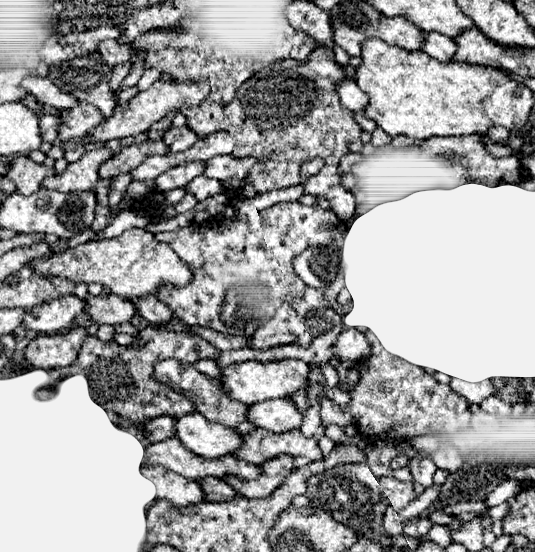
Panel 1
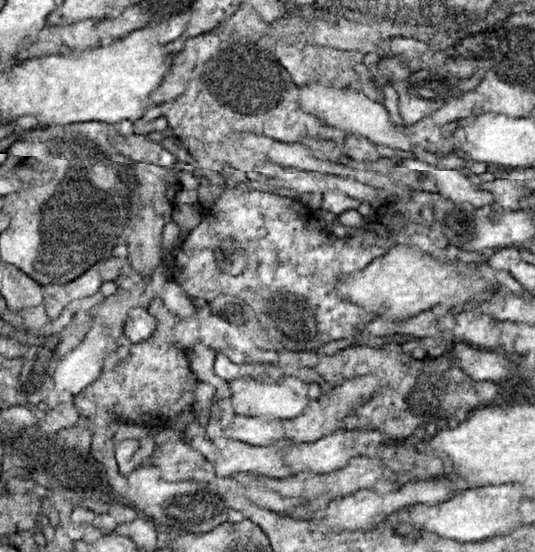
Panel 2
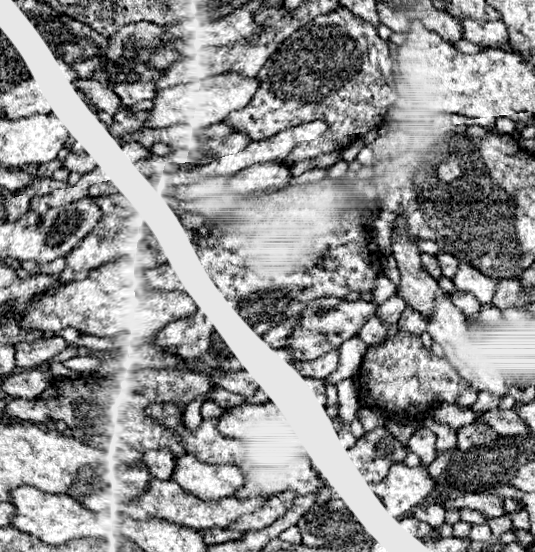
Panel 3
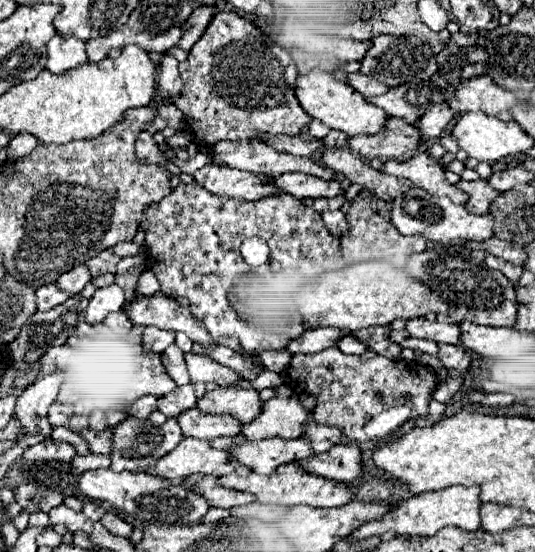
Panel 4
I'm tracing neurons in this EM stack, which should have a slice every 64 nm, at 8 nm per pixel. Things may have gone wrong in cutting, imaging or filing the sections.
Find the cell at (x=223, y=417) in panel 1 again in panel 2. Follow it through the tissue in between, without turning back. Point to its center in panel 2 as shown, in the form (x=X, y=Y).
(x=326, y=415)

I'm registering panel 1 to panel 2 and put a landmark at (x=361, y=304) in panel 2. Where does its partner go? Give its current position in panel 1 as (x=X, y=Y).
(x=180, y=289)

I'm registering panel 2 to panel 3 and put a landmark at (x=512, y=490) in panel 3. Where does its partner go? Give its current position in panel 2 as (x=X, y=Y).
(x=35, y=492)

